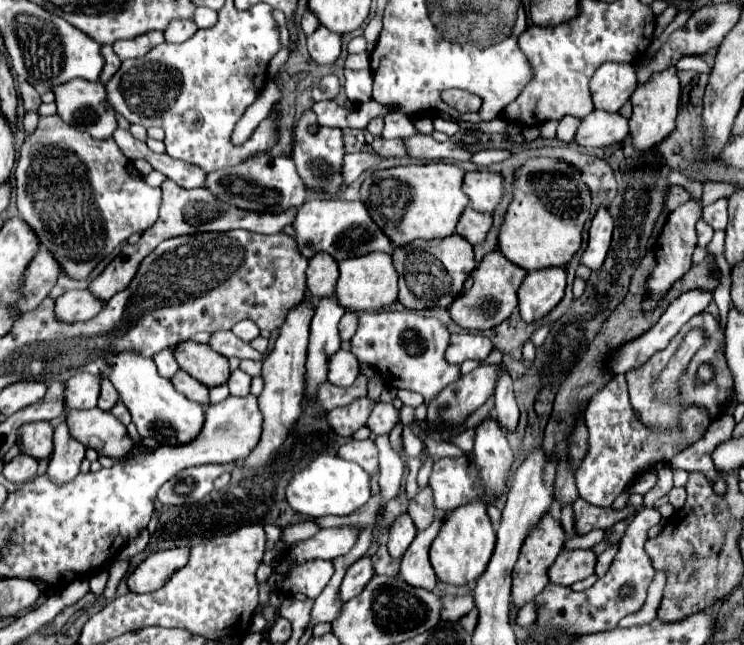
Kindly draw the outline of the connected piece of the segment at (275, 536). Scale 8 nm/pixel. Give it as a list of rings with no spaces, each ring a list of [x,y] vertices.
[[[264,525],[264,530],[266,531],[266,550],[271,549],[275,546],[277,541],[281,536],[282,529],[277,525]]]

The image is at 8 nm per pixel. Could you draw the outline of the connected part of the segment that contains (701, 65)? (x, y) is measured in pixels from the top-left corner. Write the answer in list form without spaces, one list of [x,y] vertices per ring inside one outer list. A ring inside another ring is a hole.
[[[682,57],[678,63],[676,63],[678,69],[694,69],[698,73],[710,73],[710,65],[700,59],[700,57]]]

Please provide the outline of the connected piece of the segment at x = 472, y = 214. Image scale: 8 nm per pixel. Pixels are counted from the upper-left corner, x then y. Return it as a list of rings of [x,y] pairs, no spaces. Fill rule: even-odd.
[[[466,207],[458,219],[456,233],[460,233],[464,239],[468,239],[474,245],[484,241],[490,225],[492,225],[490,213],[482,213],[482,211],[474,211],[472,207]]]

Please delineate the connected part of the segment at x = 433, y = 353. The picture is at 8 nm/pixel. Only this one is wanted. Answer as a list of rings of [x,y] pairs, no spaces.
[[[416,311],[362,313],[358,331],[350,343],[350,353],[354,353],[358,361],[372,365],[386,387],[416,391],[424,397],[426,405],[434,401],[442,389],[462,377],[460,365],[452,365],[444,357],[450,343],[446,325],[434,317],[416,315]]]

